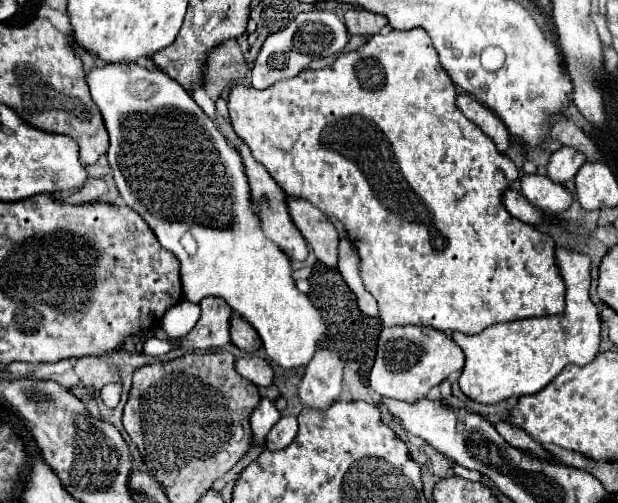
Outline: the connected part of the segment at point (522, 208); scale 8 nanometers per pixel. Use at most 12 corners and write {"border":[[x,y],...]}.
{"border":[[514,189],[502,195],[506,211],[524,223],[542,219],[534,205]]}

